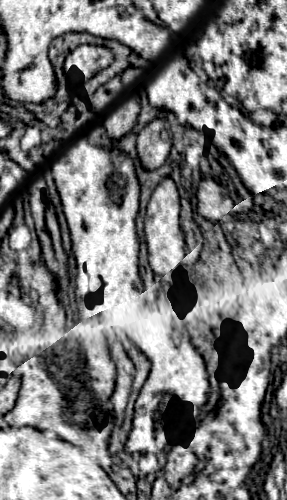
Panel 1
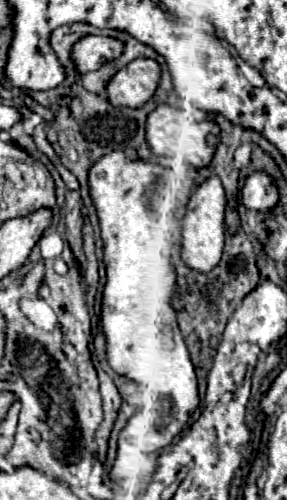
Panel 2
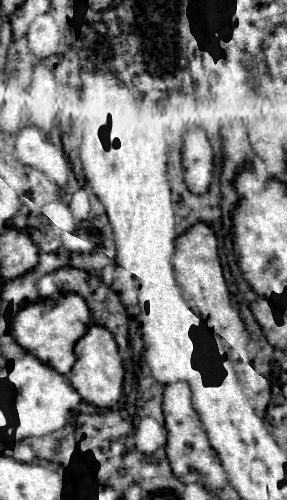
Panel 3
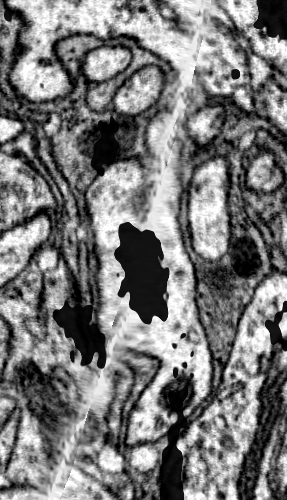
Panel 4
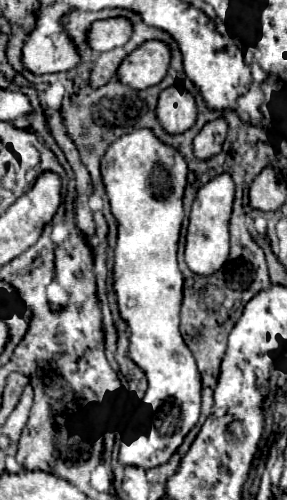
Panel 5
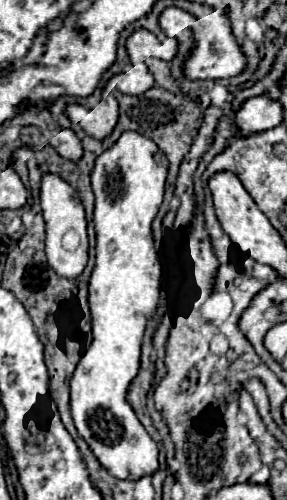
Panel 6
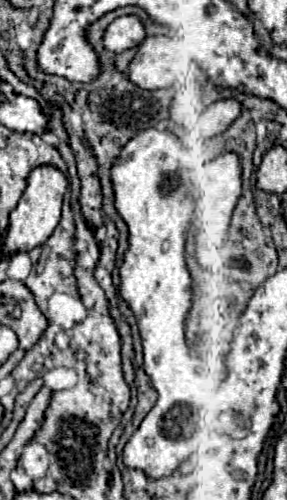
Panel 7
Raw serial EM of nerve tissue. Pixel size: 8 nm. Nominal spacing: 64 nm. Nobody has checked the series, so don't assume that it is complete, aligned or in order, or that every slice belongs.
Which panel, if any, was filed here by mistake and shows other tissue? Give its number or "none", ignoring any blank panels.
3

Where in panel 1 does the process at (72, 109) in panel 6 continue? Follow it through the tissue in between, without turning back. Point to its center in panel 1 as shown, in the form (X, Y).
(155, 142)

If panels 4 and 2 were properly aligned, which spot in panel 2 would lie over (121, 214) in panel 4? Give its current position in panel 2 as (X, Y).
(131, 197)

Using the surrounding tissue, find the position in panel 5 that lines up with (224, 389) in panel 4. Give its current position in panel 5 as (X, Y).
(213, 410)

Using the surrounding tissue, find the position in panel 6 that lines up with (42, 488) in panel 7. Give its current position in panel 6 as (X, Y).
(236, 487)

